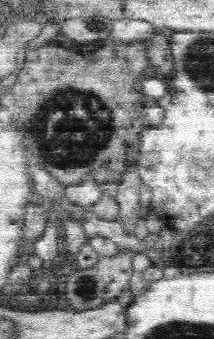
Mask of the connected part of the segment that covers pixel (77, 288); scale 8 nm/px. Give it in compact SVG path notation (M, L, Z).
M122 251L115 255L101 255L92 267L78 269L74 267L68 272L67 283L61 288L61 295L77 310L86 310L99 307L105 303L115 301L117 297L128 287L132 274L132 254Z

